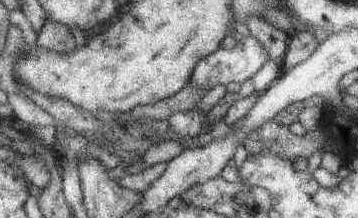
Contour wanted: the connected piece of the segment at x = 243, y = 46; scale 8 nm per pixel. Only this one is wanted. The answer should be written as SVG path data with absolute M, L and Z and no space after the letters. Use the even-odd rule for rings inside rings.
M241 36L232 49L217 48L201 58L191 72L188 85L195 89L207 89L230 81L249 79L269 60L266 49L253 37Z

